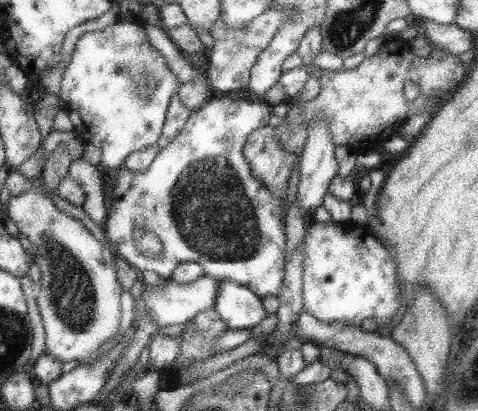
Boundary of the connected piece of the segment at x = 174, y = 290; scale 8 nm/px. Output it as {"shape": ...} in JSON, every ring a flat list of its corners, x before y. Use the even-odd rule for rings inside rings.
{"shape":[[203,275,193,283,179,285,169,279,161,286,144,285,143,296,135,300,135,320,132,324,137,325,142,317,151,318,159,329,171,327,171,325,183,325,191,321,197,314,215,308,215,298,218,294,219,282,211,275]]}

